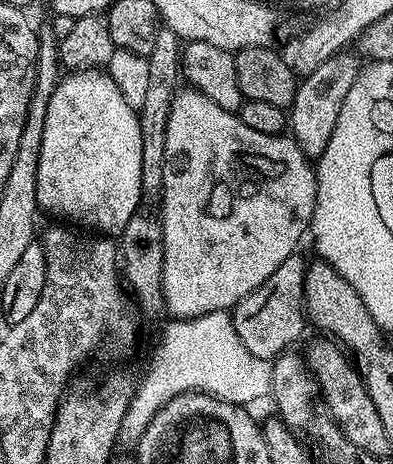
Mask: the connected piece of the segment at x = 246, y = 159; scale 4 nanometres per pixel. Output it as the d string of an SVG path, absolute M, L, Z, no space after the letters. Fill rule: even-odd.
M182 88L175 93L173 100L170 101L170 115L168 116L168 132L164 140L164 180L160 191L162 198L162 214L160 221L162 224L162 243L164 244L164 276L162 277L162 300L165 309L171 310L174 318L198 318L208 312L217 310L229 311L244 296L248 296L284 260L295 257L298 241L302 237L307 237L310 221L316 208L316 188L318 187L318 175L311 159L300 148L300 144L292 136L285 133L265 134L256 132L248 128L238 119L237 113L233 110L220 108L220 104L212 104L199 90L193 88Z

